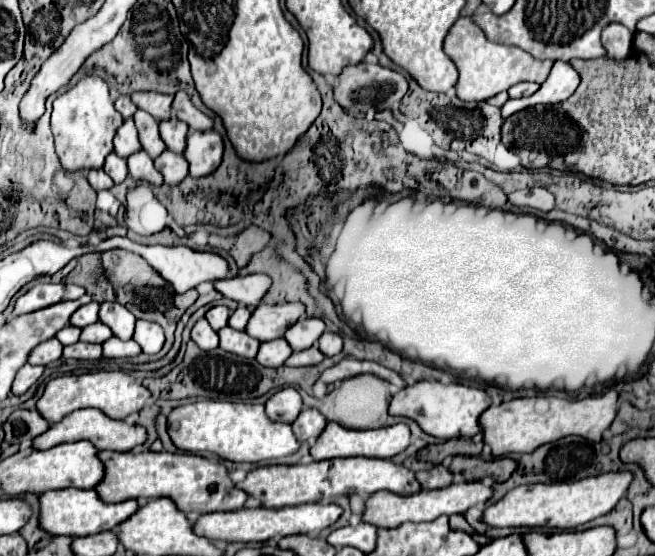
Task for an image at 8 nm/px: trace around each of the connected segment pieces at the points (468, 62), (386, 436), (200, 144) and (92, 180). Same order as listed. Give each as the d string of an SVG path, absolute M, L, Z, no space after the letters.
M459 17L451 25L443 41L443 51L459 71L455 91L461 101L485 101L521 81L543 83L549 75L549 67L553 65L553 61L539 61L519 47L507 47L499 43L495 45L493 41L485 39L483 31L475 23L471 23L471 17Z
M327 423L325 431L321 433L321 437L315 441L315 445L311 445L309 453L313 457L313 461L323 461L323 459L335 459L335 457L381 457L381 459L389 459L397 453L401 453L407 445L409 445L411 433L409 427L405 423L397 423L391 427L381 427L381 429L373 429L373 431L357 431L357 429L345 429L337 423Z
M191 131L187 135L187 149L183 157L189 161L189 175L191 177L205 177L211 175L223 155L223 139L219 133L211 131Z
M91 169L87 173L87 181L89 185L95 189L95 191L101 191L101 189L111 189L115 183L113 179L109 179L109 175L105 175L103 169Z

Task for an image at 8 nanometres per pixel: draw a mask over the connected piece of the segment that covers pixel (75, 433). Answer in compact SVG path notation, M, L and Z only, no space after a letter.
M77 409L69 415L65 415L65 419L61 419L55 425L49 425L49 429L43 435L37 435L31 443L31 447L37 451L49 449L53 445L59 443L69 443L69 441L89 441L99 449L109 449L109 451L129 451L135 445L141 445L145 441L145 429L139 425L127 425L123 421L115 421L109 419L107 415L103 415L97 409Z

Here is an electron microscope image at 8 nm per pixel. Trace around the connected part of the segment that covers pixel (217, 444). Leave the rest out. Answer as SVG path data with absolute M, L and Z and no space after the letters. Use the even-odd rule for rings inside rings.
M207 399L179 405L167 415L167 433L173 445L181 451L209 451L227 461L259 463L265 459L291 455L299 449L299 441L293 439L291 425L269 421L263 404L247 404L241 401Z

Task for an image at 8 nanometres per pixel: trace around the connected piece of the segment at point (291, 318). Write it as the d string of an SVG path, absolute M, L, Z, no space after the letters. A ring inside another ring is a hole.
M261 303L245 331L255 337L257 341L273 341L277 337L283 337L283 333L293 325L297 323L297 319L305 313L305 305L303 303L281 303L281 305L265 305Z

